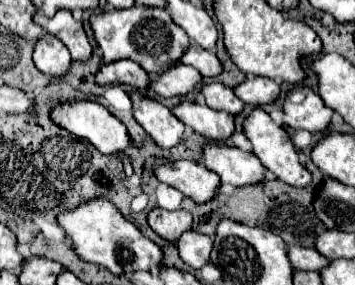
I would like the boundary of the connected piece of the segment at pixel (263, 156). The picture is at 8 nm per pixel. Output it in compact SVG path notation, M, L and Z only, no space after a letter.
M254 108L252 114L244 120L244 134L252 142L252 152L260 158L264 168L268 168L270 172L276 174L276 178L280 178L282 182L292 184L292 186L306 186L312 180L310 172L298 160L296 148L288 136L288 132L284 128L280 128L278 124L274 124L262 108Z

